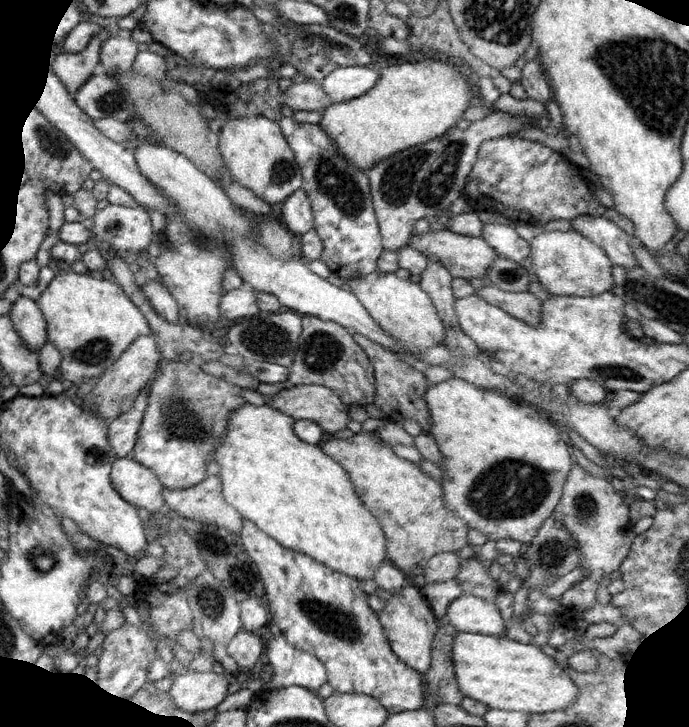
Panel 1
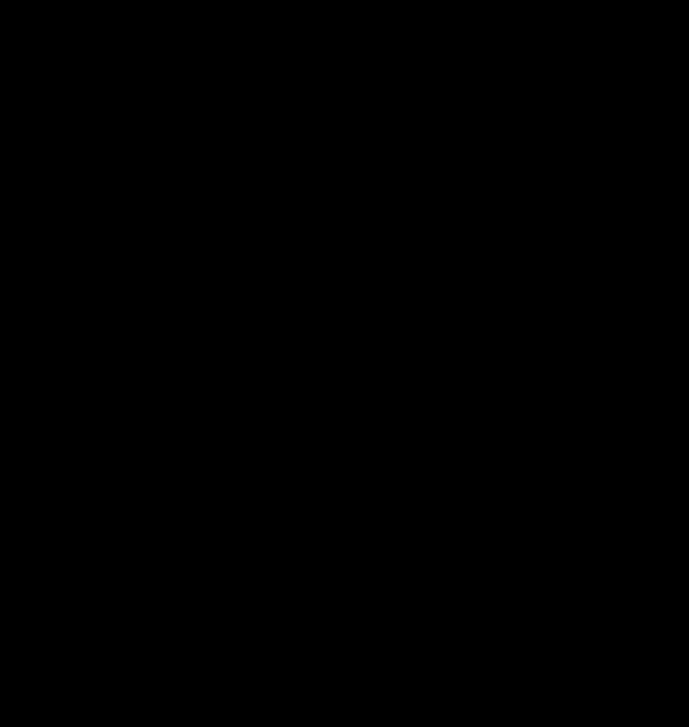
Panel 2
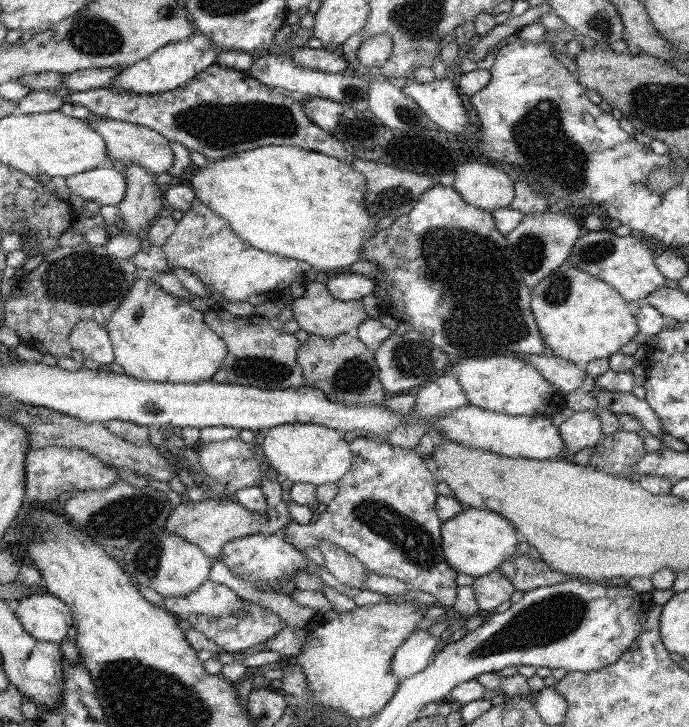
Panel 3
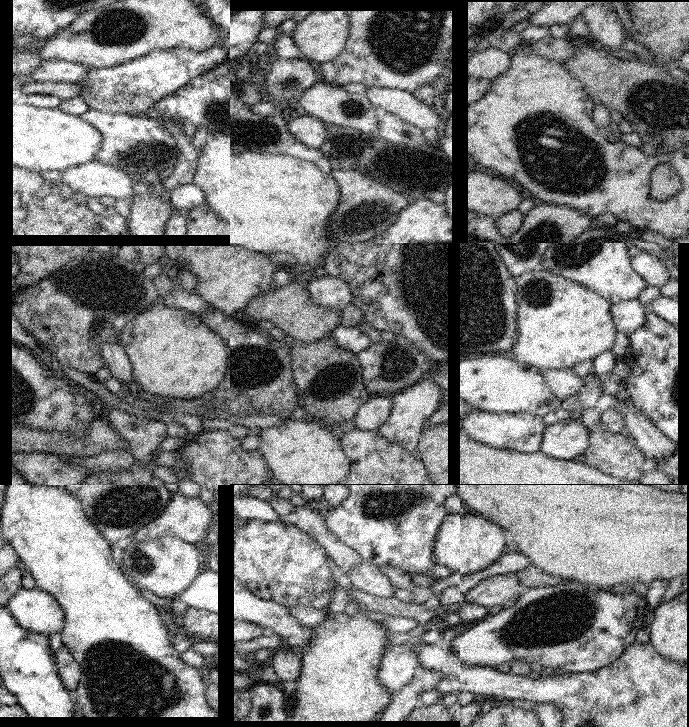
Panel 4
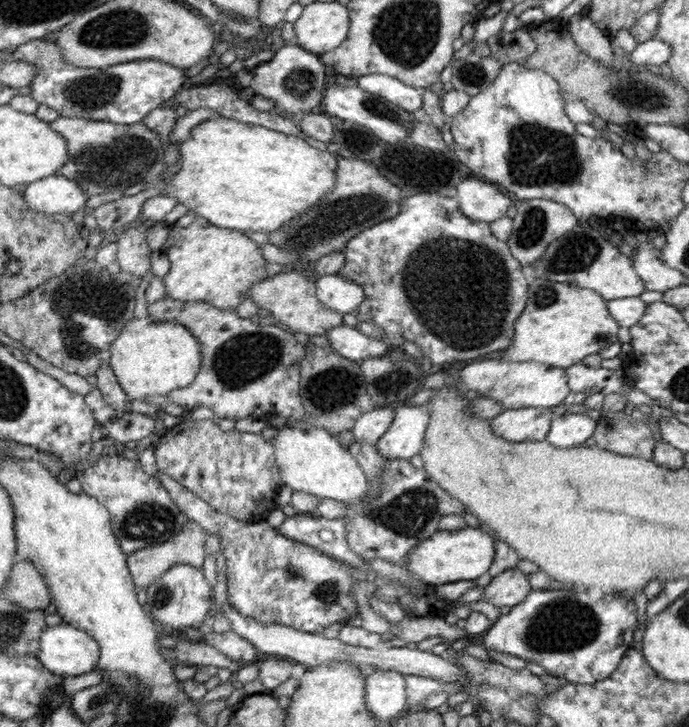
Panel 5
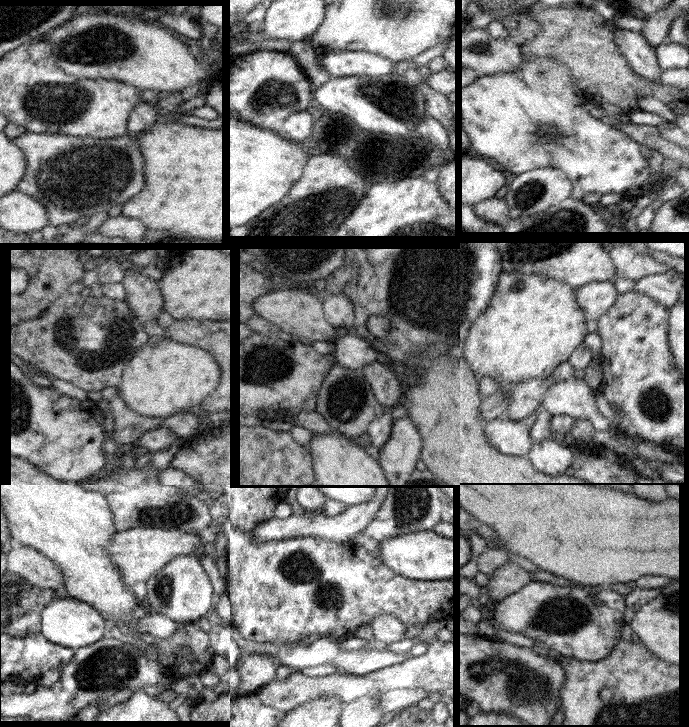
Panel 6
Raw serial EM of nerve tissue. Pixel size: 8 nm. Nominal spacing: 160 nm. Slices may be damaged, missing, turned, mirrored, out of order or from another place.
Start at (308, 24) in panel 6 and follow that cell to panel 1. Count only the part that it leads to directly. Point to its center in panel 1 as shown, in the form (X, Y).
(196, 691)

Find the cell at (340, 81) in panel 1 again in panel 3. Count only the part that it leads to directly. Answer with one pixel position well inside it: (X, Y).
(413, 656)

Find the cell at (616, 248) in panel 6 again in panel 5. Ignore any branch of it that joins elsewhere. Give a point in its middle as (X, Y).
(658, 278)

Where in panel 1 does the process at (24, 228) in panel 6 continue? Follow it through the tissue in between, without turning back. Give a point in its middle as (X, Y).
(467, 612)

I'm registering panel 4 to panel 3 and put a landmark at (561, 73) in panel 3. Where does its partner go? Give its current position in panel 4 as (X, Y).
(569, 75)

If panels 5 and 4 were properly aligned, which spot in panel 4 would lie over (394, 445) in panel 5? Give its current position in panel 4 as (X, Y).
(388, 434)

